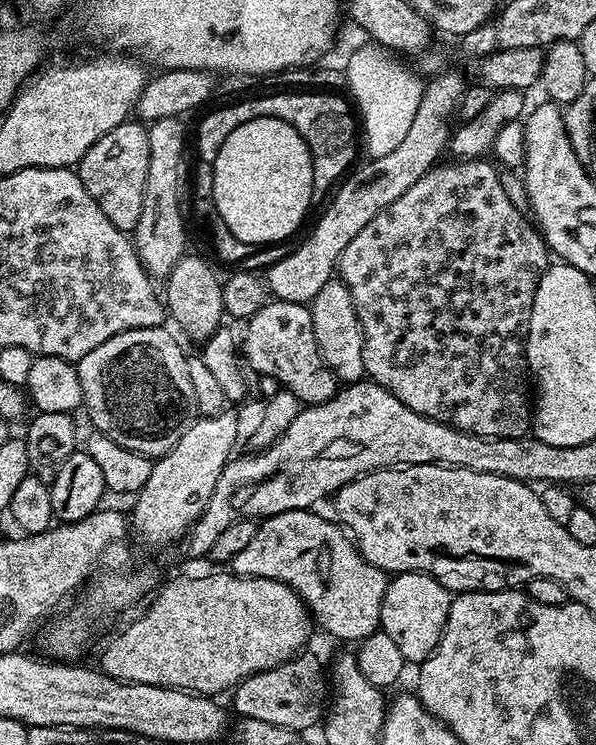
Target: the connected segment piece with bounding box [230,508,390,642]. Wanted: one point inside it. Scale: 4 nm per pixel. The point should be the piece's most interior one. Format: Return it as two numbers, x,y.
316,557

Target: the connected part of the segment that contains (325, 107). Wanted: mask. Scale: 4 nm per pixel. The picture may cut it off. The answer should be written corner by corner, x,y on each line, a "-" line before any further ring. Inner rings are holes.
292,90
292,122
289,125
294,126
298,134
302,134
312,155
313,189
317,193
331,193
341,177
353,167
356,148
358,152
358,120
353,105
345,97
344,101
340,94
328,90
303,91

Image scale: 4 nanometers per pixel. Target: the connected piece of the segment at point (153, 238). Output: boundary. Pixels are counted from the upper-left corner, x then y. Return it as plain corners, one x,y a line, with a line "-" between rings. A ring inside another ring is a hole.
171,116
161,120
153,120
147,125
150,138
150,170
146,170
146,190
142,198
142,215
138,218
138,226
134,233
136,253
148,275
153,278
167,278
174,266
186,255
184,248
188,244
188,228
184,225
184,212
180,209
180,199
184,191
190,188
190,164
188,168
188,152
190,140
184,137
183,119

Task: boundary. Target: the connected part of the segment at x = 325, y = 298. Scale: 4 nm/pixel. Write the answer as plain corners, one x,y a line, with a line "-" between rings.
339,278
328,280
326,286
322,286
322,290
318,290
316,297
310,301
310,307
314,322
314,338
318,342
320,357
326,367
336,375
337,381
345,385
357,384
359,380
365,379
366,373
362,362
364,335
358,322
352,295
343,280

